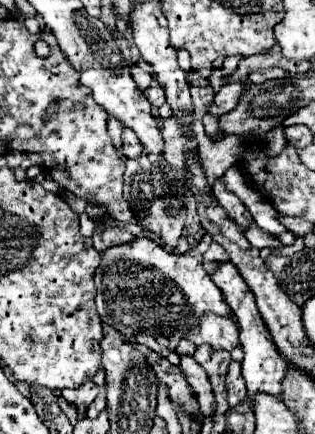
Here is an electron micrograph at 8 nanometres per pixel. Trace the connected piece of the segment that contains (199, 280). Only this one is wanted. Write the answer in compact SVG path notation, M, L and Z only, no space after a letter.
M204 234L193 250L169 254L159 244L139 236L133 244L107 248L95 270L95 302L101 320L133 342L137 334L159 338L179 332L181 336L187 336L187 330L193 330L195 322L209 312L231 316L231 308L223 302L223 292L203 268L203 254L211 243L212 237Z

